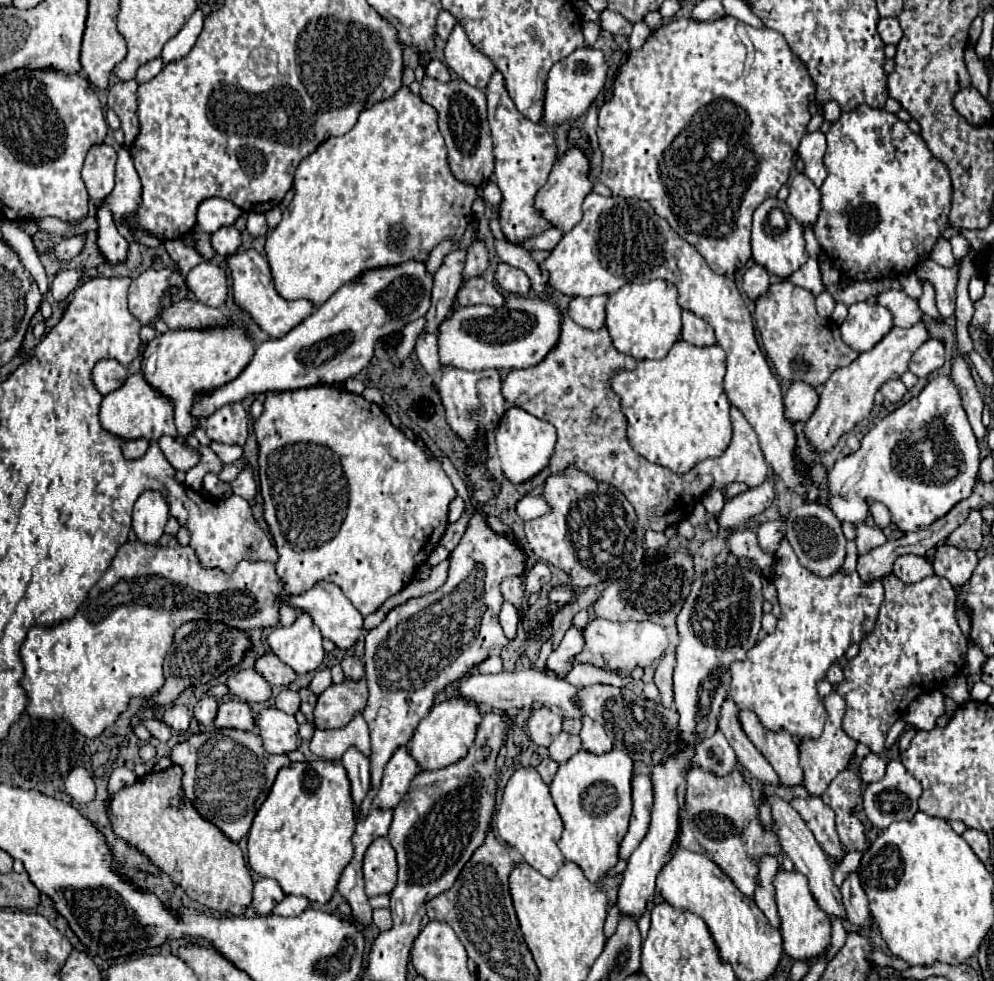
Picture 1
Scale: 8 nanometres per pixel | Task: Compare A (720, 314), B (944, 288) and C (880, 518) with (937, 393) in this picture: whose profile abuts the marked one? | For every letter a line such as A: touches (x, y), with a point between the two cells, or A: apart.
A: touches (828, 486)
B: apart
C: touches (886, 507)

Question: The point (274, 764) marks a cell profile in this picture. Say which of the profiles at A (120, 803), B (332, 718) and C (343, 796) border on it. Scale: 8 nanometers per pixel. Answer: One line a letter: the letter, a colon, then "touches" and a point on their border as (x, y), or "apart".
A: touches (198, 811)
B: apart
C: touches (266, 796)

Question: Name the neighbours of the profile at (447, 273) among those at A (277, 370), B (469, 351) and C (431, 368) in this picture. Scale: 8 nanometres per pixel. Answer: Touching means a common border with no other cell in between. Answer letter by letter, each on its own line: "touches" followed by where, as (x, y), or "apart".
A: touches (430, 295)
B: touches (443, 321)
C: touches (430, 333)

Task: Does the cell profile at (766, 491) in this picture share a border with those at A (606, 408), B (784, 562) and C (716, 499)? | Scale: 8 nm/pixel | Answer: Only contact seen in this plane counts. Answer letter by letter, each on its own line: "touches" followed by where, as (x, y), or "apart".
A: touches (761, 483)
B: apart
C: touches (722, 509)

